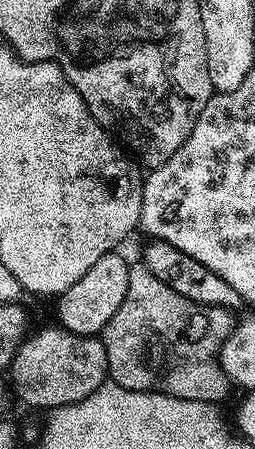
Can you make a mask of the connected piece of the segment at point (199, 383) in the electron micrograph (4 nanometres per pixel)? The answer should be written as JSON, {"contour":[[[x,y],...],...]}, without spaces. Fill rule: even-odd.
{"contour":[[[145,265],[131,266],[128,273],[128,293],[120,301],[120,309],[112,313],[112,321],[104,325],[100,338],[106,350],[106,369],[109,378],[124,389],[158,391],[192,401],[221,404],[221,399],[232,390],[232,382],[219,363],[219,351],[236,326],[231,312],[225,307],[207,307],[188,301],[176,289],[164,285]]]}

